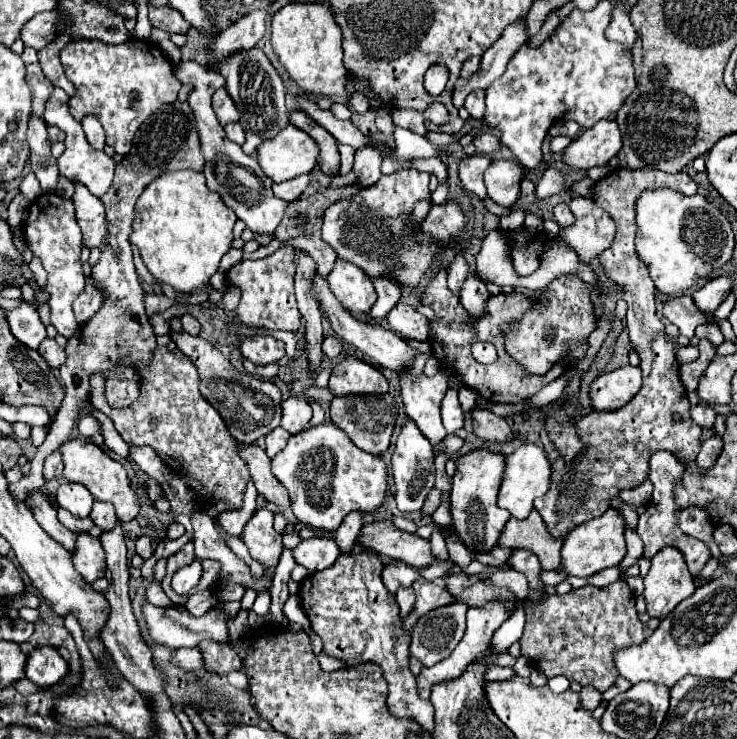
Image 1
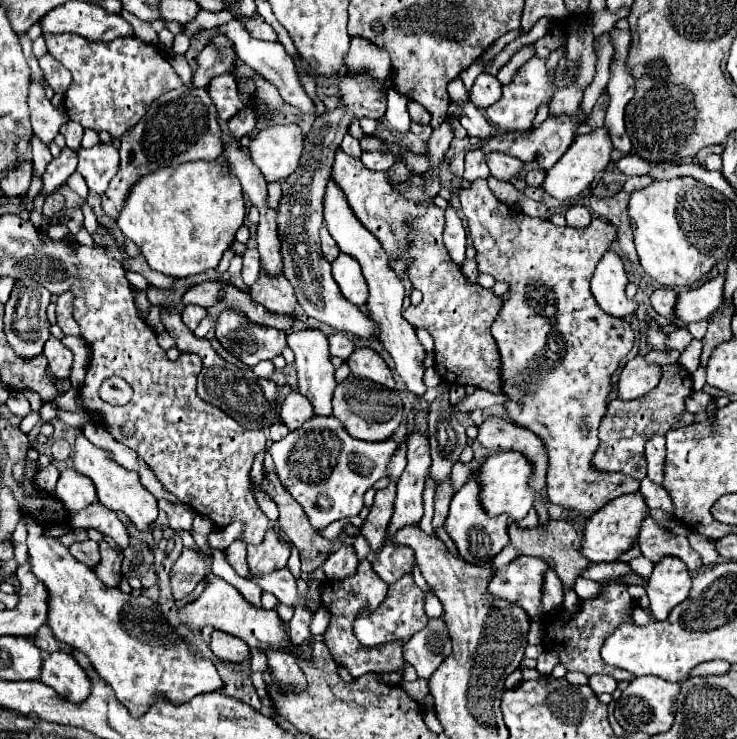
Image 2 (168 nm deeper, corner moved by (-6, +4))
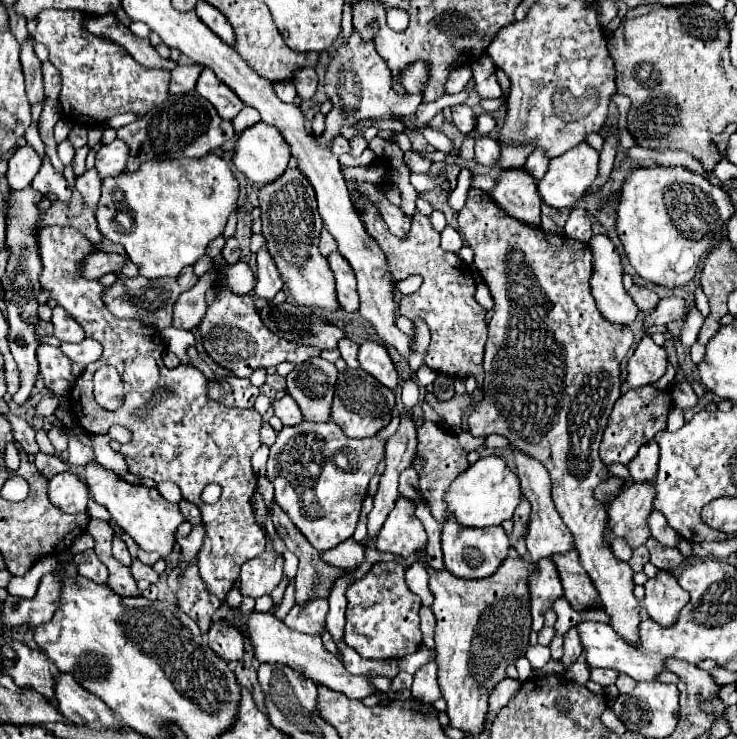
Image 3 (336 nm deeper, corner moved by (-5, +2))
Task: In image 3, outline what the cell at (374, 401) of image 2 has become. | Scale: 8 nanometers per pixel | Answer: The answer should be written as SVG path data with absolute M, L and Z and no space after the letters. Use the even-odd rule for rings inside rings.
M345 369L343 373L339 373L331 407L331 419L345 431L345 435L359 439L373 437L391 421L393 407L395 407L393 391L381 385L375 377L371 377L363 369Z

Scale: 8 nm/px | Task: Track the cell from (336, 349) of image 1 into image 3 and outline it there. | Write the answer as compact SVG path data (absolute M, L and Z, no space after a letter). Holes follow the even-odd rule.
M341 339L339 341L339 353L345 359L347 367L351 367L351 369L357 369L359 367L357 351L359 351L359 345L355 341L351 341L351 339Z

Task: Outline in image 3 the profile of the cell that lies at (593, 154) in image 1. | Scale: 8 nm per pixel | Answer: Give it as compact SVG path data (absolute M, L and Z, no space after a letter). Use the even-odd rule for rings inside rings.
M581 143L573 149L569 149L561 157L555 157L551 161L545 177L541 181L537 181L537 191L543 199L543 203L547 203L549 207L555 207L555 209L565 209L565 207L575 205L583 197L585 189L595 181L597 163L599 163L599 153L593 147L589 147L587 143Z

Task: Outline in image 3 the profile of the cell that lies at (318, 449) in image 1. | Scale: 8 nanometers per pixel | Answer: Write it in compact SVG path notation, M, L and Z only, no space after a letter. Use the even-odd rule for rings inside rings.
M303 421L295 427L283 427L277 433L277 441L269 451L267 477L275 487L277 505L317 551L327 551L353 535L369 479L377 473L383 453L385 441L377 437L353 439L333 421ZM305 491L313 503L303 503L301 495Z

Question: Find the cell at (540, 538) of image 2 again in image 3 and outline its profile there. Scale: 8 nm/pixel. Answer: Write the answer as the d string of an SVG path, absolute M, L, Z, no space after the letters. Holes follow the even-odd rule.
M575 549L567 551L565 555L551 557L559 569L559 577L565 589L565 599L571 603L575 611L583 609L599 609L599 593L591 583L587 571L583 571L579 563L579 555Z

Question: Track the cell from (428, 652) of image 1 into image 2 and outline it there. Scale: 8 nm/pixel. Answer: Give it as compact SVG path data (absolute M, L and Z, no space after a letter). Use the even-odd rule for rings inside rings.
M442 617L428 619L426 627L418 631L406 645L404 657L416 669L418 677L430 679L436 667L452 653L452 639L448 637L446 621Z

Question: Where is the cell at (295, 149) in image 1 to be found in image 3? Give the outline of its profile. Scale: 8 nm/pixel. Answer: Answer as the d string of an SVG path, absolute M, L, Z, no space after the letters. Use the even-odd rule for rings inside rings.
M267 123L245 129L235 143L233 163L253 183L267 185L279 179L287 169L289 159L289 145L279 131Z

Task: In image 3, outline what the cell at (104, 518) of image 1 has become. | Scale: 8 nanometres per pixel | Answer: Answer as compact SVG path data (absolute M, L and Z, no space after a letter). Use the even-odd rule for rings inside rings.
M117 535L113 537L113 557L115 557L119 563L131 567L131 553L127 551L127 545L125 545Z

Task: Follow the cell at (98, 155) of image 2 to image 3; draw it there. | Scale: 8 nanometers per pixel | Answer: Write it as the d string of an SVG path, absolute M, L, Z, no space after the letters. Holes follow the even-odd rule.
M121 139L103 145L95 157L95 169L101 173L101 177L121 173L125 163L127 163L127 143L123 143Z

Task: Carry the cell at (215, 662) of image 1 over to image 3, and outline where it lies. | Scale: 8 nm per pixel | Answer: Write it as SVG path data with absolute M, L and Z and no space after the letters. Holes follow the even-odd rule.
M215 621L209 627L209 647L227 661L239 661L243 657L243 635L227 621Z

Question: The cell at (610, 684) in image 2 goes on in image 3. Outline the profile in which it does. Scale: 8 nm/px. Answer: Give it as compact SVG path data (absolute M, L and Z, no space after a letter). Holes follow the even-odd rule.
M591 669L591 679L599 685L613 685L617 681L619 671L615 669Z

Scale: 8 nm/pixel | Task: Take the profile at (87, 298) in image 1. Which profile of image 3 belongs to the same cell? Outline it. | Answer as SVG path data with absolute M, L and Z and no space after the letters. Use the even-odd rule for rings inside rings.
M43 227L37 235L39 255L43 261L41 285L51 291L53 299L71 313L71 317L83 327L85 335L97 339L103 345L99 361L87 365L85 373L71 389L71 411L89 435L107 435L111 425L123 425L133 433L129 443L111 441L111 449L125 457L129 473L137 477L149 477L155 483L175 483L183 499L197 505L201 511L201 523L207 529L203 547L197 553L199 575L209 593L219 601L227 599L227 593L239 579L241 565L265 551L265 537L255 523L251 497L257 487L257 475L251 467L251 455L259 449L261 415L255 409L225 407L207 399L205 375L191 367L165 367L163 365L163 339L157 329L149 329L139 321L127 321L113 317L101 303L103 285L99 281L87 281L79 269L83 259L93 253L93 245L79 231L71 227ZM99 365L113 365L125 387L125 401L119 409L107 411L93 399L91 377ZM209 485L221 485L221 497L217 503L207 505L201 501L201 491Z

